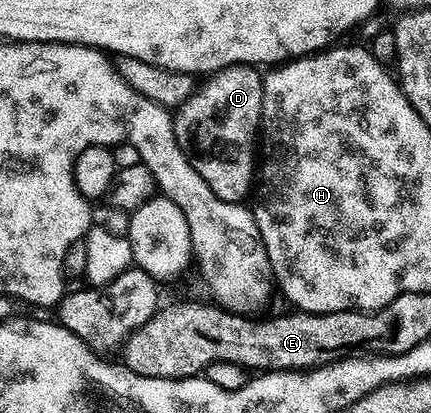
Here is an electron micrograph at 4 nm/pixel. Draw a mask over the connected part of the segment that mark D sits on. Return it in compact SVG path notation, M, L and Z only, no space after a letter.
M233 65L210 74L202 86L198 86L188 99L178 106L173 115L173 130L181 149L194 162L195 171L199 172L211 191L224 202L244 202L255 181L257 169L257 144L261 125L264 78L262 72L250 65Z

